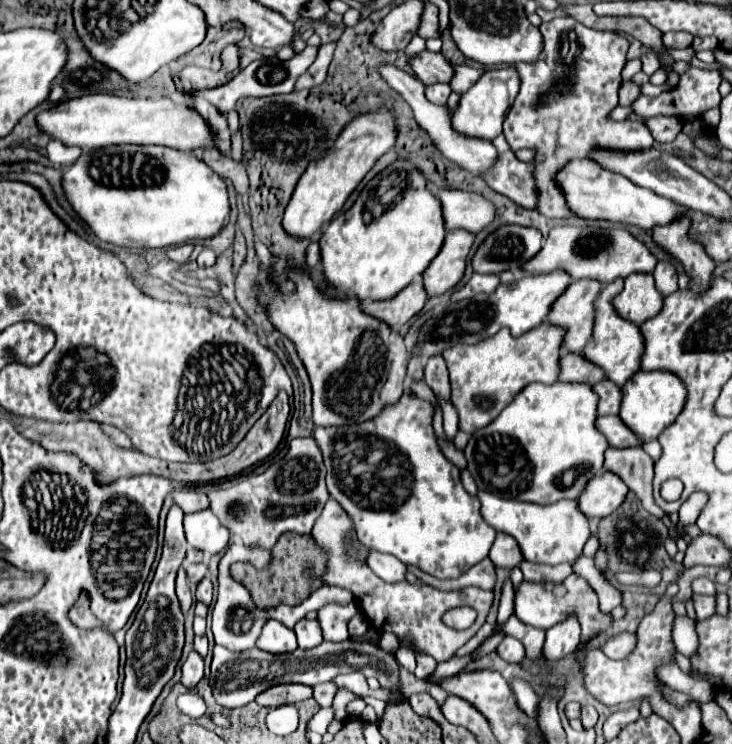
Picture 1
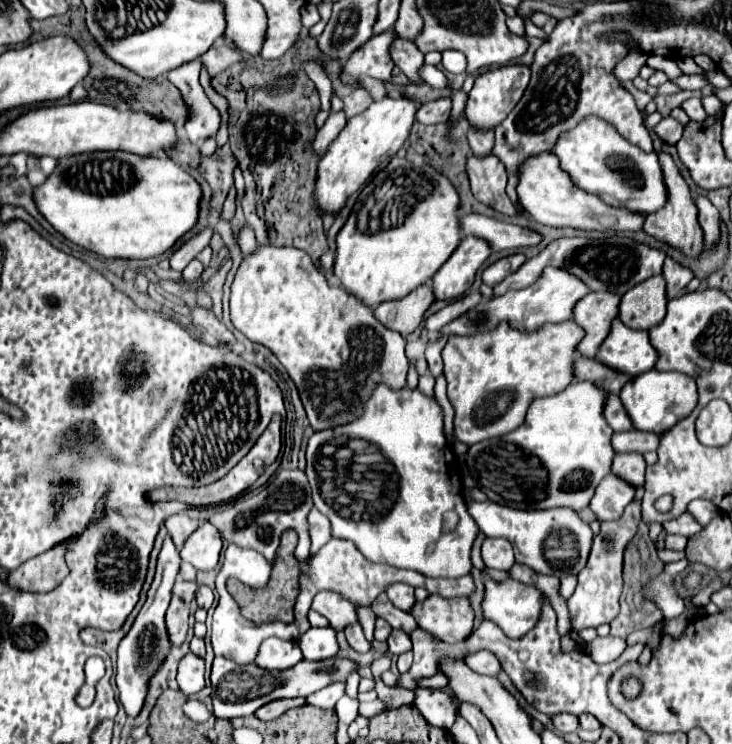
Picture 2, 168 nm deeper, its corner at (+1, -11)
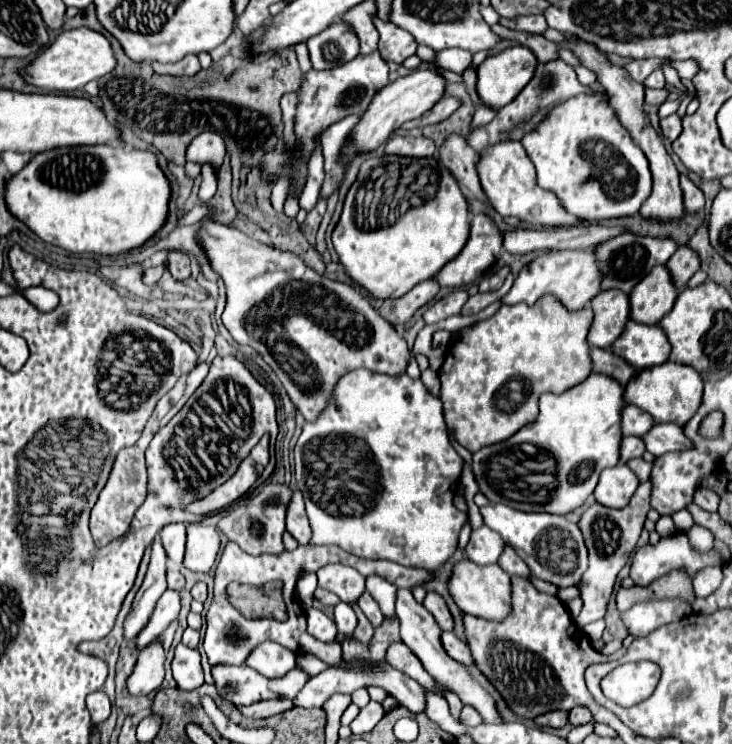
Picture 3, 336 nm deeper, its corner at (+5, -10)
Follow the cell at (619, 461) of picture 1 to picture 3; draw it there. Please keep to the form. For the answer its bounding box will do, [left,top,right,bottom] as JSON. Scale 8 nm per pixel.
[621,436,645,462]

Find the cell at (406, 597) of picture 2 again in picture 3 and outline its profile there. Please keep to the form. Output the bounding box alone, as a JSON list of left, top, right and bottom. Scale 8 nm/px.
[395,588,503,724]

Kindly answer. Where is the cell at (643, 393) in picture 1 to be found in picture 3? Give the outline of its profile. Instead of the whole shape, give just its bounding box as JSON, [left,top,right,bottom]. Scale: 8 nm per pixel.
[625,362,703,426]

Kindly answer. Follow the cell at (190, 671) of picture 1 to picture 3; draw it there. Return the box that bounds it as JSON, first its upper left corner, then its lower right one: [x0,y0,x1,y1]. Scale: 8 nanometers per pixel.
[173,644,203,690]

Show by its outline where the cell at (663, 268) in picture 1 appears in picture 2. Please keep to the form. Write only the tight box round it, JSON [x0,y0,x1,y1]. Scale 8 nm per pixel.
[663,259,693,299]

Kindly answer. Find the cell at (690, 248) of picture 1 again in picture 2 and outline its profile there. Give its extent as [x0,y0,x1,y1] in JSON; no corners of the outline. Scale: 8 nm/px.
[643,153,703,259]

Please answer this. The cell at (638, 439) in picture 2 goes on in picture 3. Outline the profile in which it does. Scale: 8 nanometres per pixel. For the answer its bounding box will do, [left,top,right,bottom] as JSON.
[643,424,693,458]

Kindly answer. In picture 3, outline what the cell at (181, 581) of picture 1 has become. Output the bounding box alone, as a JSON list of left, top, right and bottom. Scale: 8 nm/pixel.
[127,642,165,696]

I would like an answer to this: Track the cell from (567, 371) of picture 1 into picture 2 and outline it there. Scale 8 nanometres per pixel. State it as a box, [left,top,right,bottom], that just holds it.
[573,357,629,393]

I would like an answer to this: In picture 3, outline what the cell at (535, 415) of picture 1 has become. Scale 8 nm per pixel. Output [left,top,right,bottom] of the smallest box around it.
[473,372,625,514]

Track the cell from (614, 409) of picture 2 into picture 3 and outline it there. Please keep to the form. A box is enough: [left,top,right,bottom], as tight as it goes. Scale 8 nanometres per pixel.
[623,404,655,436]

